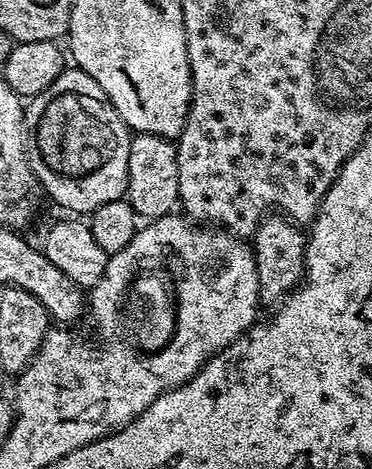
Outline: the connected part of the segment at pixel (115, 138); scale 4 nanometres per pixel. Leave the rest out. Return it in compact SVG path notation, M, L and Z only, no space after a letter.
M65 69L54 81L50 81L50 85L46 85L46 89L42 89L42 93L31 96L27 100L24 109L24 144L26 145L26 153L28 160L32 166L32 172L36 175L36 180L41 185L43 194L48 195L60 207L65 207L65 212L80 213L76 211L85 211L91 213L97 211L102 205L107 205L109 201L118 201L125 198L128 190L128 162L130 161L130 141L132 135L130 129L122 121L122 117L114 109L114 105L106 97L106 93L102 89L102 85L98 85L98 81L94 81L94 77L90 77L85 71L79 69Z

